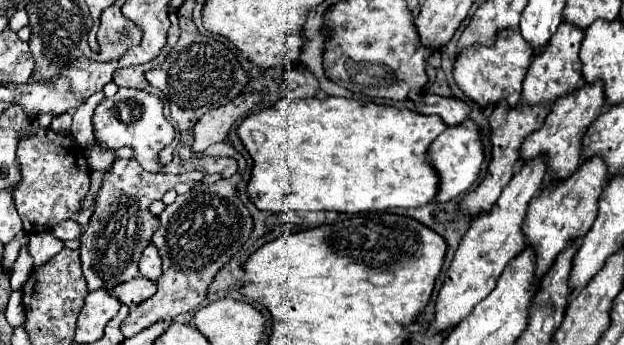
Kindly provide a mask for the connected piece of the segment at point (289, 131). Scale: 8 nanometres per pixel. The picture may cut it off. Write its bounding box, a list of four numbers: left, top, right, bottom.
[238,97,444,214]

